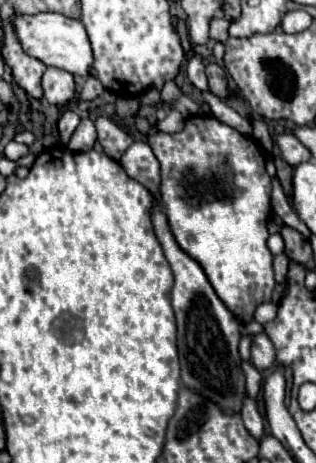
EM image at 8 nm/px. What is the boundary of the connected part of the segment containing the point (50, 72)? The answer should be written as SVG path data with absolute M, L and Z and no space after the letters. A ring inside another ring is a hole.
M46 68L42 76L42 88L44 88L44 98L56 106L68 104L68 100L72 100L76 94L74 76L60 68Z

